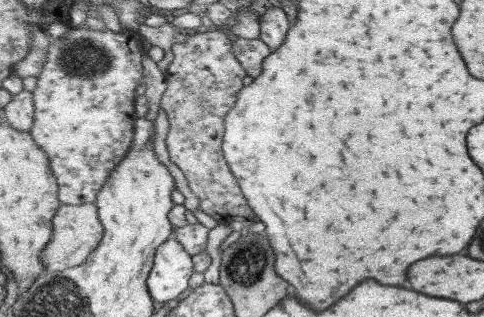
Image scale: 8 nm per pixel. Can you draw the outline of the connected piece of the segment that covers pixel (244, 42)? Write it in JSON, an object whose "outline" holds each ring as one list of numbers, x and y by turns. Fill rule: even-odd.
{"outline":[[238,37,234,38,233,51,247,74,257,78,262,75,264,63,273,49,261,38,249,40]]}

